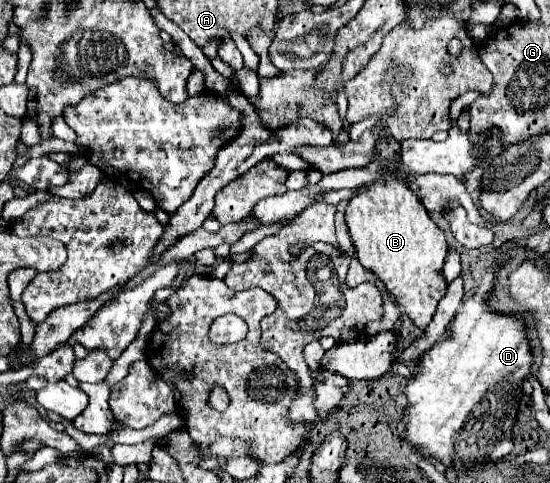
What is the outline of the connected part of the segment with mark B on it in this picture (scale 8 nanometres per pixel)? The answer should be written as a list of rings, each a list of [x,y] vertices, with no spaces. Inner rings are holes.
[[[385,171],[381,177],[355,189],[345,211],[347,227],[361,265],[371,269],[415,325],[425,329],[447,289],[441,275],[449,251],[445,233],[431,221],[419,195],[409,189],[405,175]]]

